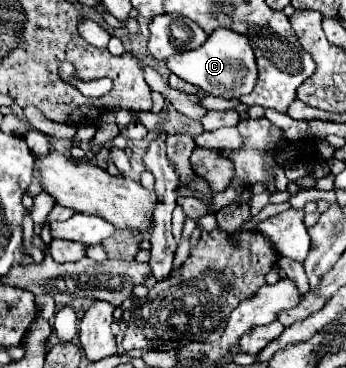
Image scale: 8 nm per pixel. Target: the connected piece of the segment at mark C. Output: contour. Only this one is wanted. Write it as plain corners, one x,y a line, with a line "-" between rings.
228,28
214,30
208,36
208,40
204,42
204,46
168,58
166,66
176,76
180,76
182,80
202,88
206,94
222,96
226,100
232,100
232,98
238,98
238,96
244,96
244,94
252,92
252,88
256,84
256,78
258,78
254,52
252,52
252,48
248,44
248,38
236,34
236,32
228,30

